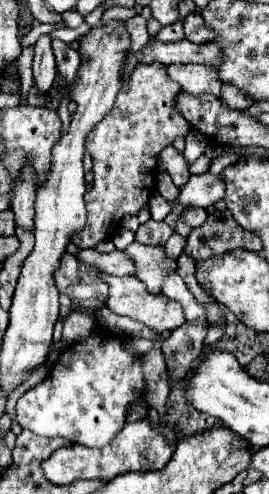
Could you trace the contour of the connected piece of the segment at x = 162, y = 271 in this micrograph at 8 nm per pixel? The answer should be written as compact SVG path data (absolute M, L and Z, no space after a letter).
M133 241L125 249L127 257L135 263L135 277L145 283L149 293L161 291L161 281L165 279L167 271L175 271L177 265L173 261L167 261L163 247L149 247Z

